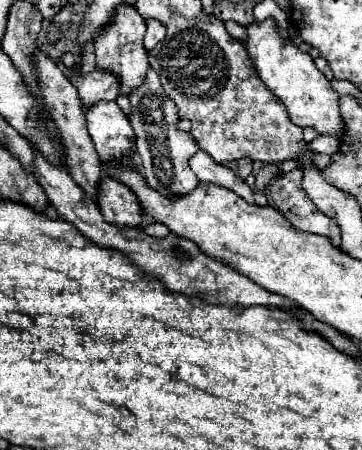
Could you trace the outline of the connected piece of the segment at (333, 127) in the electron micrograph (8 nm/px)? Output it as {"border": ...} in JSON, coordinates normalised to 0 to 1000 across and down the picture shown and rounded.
{"border":[[[746,36],[729,49],[696,49],[680,62],[685,84],[674,93],[713,169],[729,187],[779,222],[807,271],[818,280],[862,280],[884,298],[945,298],[950,271],[934,240],[934,209],[912,191],[912,178],[867,147],[867,133],[851,116],[829,111],[801,84],[779,84],[762,58],[762,44]]]}

